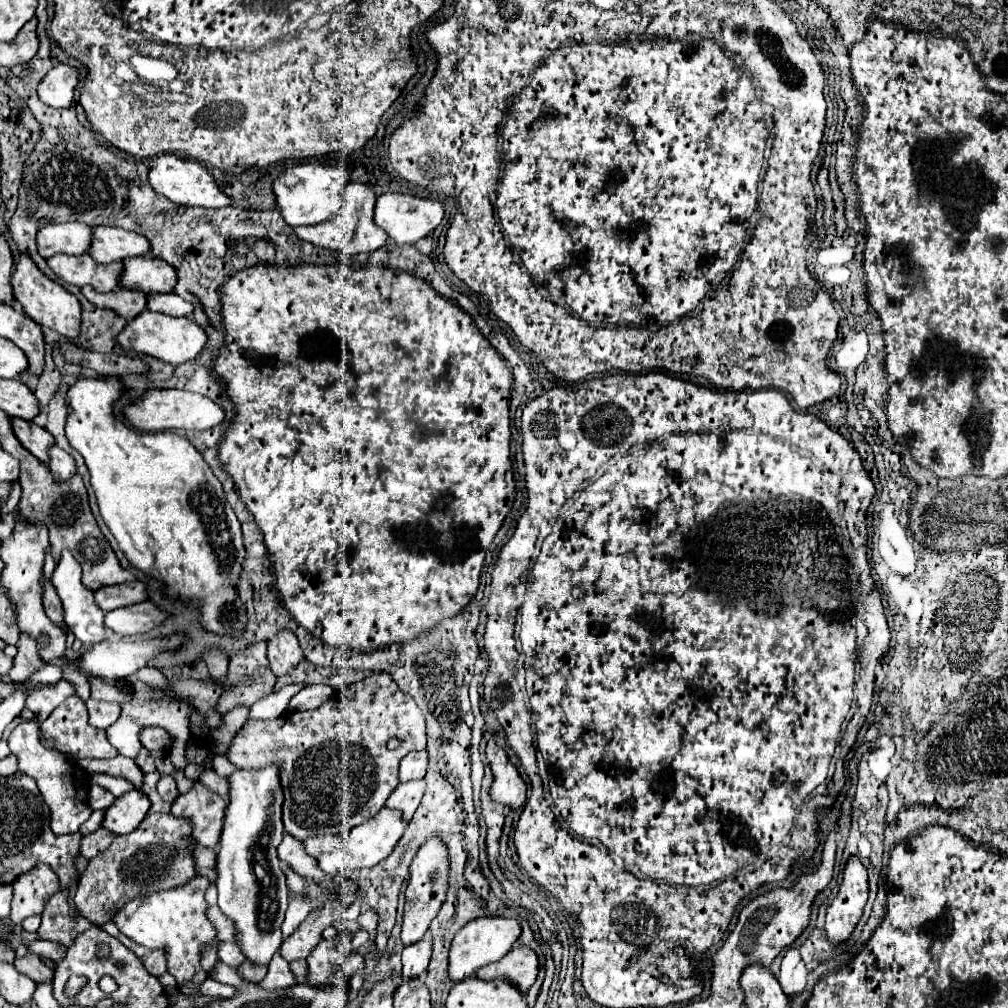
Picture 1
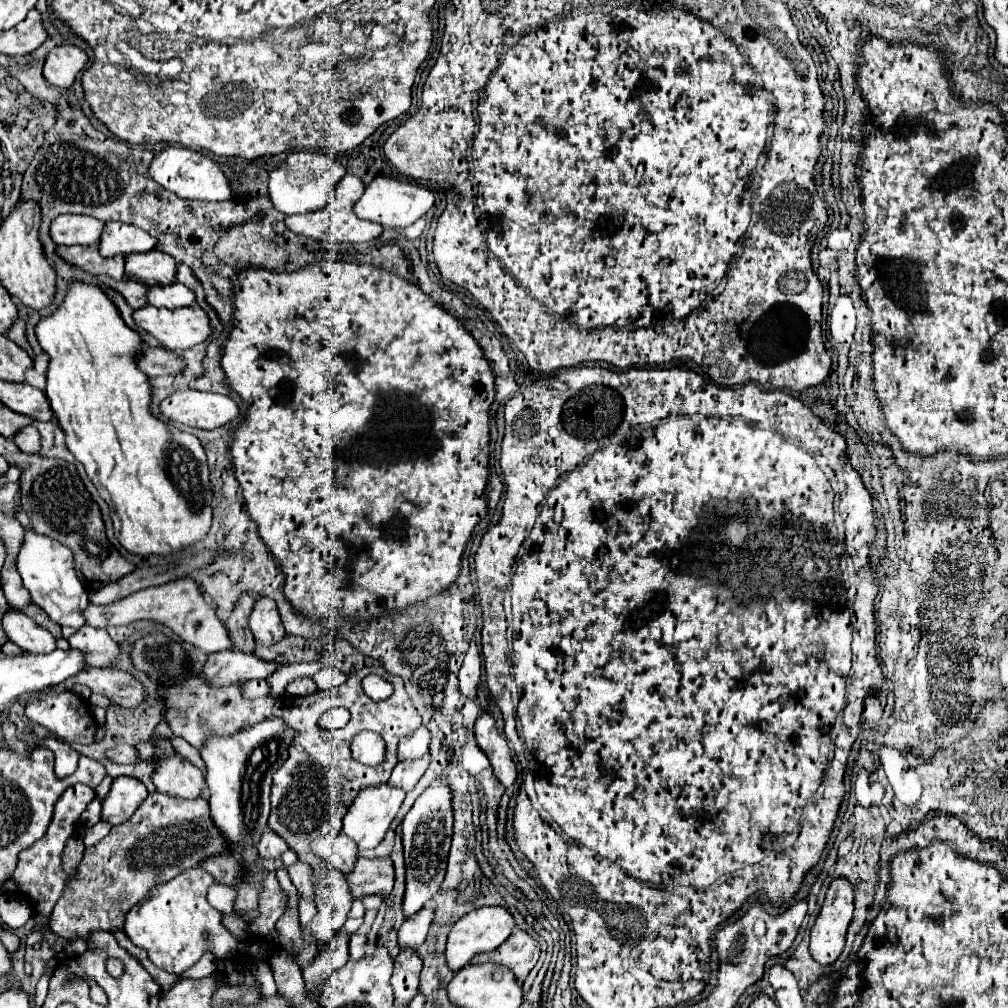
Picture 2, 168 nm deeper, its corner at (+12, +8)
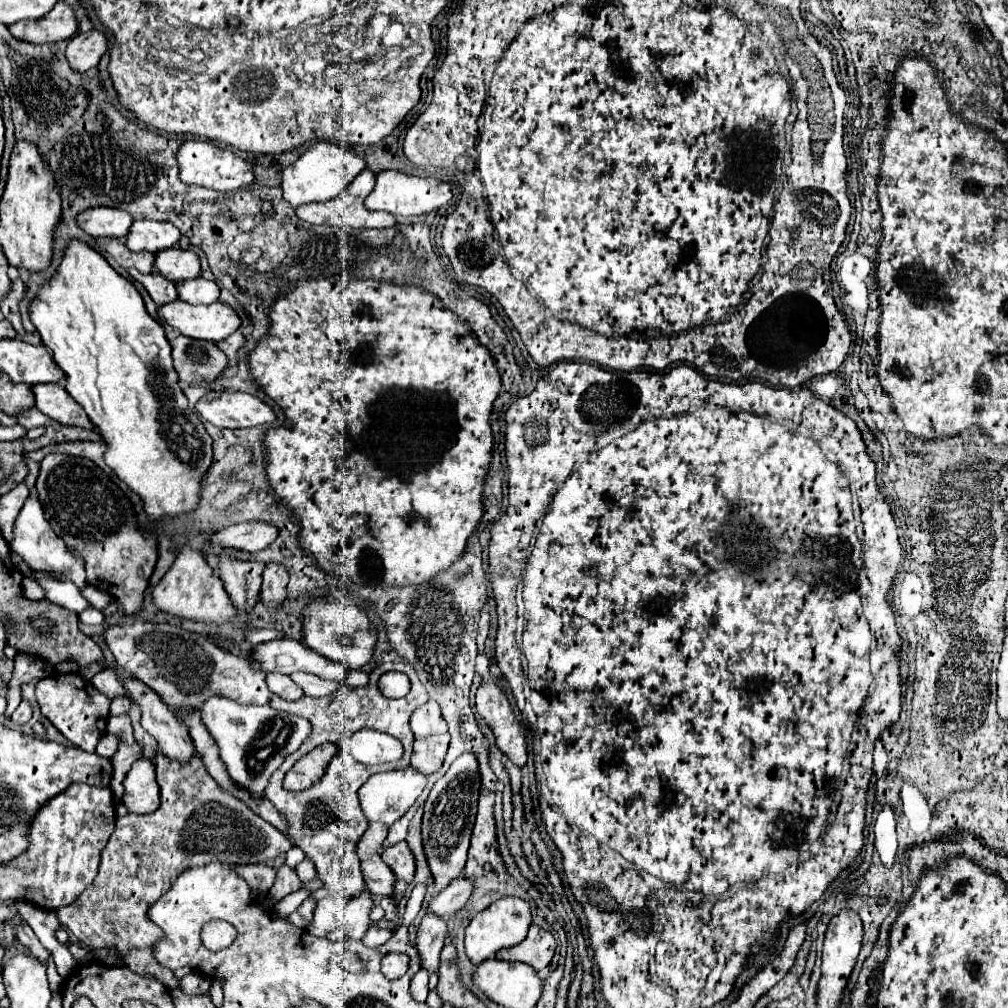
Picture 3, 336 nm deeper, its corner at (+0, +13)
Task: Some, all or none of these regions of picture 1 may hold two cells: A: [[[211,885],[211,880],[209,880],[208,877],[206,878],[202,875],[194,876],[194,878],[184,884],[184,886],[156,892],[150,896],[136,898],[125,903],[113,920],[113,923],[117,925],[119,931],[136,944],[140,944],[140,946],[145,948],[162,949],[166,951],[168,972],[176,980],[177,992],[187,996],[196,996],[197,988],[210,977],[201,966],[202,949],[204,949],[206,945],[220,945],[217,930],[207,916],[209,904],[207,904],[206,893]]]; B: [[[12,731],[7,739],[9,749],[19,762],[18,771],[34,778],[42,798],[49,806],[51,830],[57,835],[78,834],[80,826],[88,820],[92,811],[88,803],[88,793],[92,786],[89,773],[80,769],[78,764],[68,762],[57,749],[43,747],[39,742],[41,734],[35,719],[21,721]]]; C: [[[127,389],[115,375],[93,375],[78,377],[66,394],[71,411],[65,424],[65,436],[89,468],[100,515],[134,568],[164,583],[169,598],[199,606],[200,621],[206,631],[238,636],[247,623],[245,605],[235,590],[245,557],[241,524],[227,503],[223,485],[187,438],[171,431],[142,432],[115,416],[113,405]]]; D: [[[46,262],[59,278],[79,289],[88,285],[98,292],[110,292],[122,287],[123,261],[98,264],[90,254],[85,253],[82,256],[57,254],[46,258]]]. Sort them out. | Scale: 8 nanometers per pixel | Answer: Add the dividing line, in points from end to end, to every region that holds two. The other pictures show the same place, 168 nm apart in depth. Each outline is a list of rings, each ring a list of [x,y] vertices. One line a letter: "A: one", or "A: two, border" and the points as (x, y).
A: one
B: one
C: one
D: one

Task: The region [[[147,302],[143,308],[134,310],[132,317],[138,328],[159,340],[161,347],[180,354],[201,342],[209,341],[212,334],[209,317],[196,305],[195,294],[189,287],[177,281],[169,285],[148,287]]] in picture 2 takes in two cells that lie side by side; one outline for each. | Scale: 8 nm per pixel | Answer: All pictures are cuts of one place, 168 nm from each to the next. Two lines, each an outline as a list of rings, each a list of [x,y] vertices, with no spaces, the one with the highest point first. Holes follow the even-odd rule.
[[[180,282],[164,286],[151,286],[147,290],[147,302],[156,308],[175,310],[196,305],[195,294]]]
[[[147,303],[143,308],[134,310],[132,317],[138,328],[159,340],[161,347],[178,354],[201,342],[209,341],[208,338],[212,334],[209,317],[199,305],[168,310],[167,308],[156,308]]]

